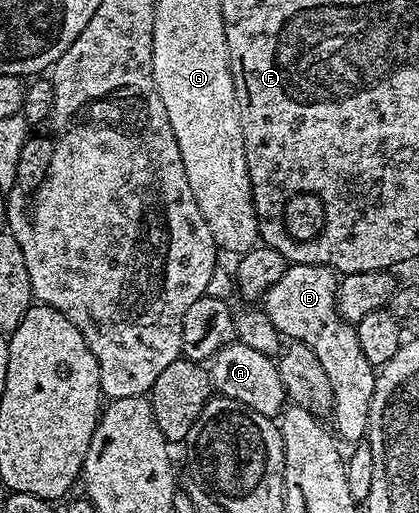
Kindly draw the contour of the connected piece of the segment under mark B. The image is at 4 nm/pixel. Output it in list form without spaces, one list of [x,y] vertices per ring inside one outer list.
[[[293,263],[288,266],[286,273],[282,273],[278,281],[274,281],[271,289],[264,292],[262,309],[267,313],[268,320],[279,329],[281,336],[297,343],[304,343],[312,350],[314,357],[318,357],[322,369],[326,369],[326,377],[330,377],[330,389],[334,389],[334,406],[330,417],[332,421],[336,421],[335,434],[345,444],[348,442],[349,445],[356,445],[368,434],[368,414],[370,401],[374,397],[377,372],[370,365],[370,361],[366,361],[362,345],[358,345],[355,326],[340,316],[340,309],[336,304],[337,288],[338,275],[331,267]]]

